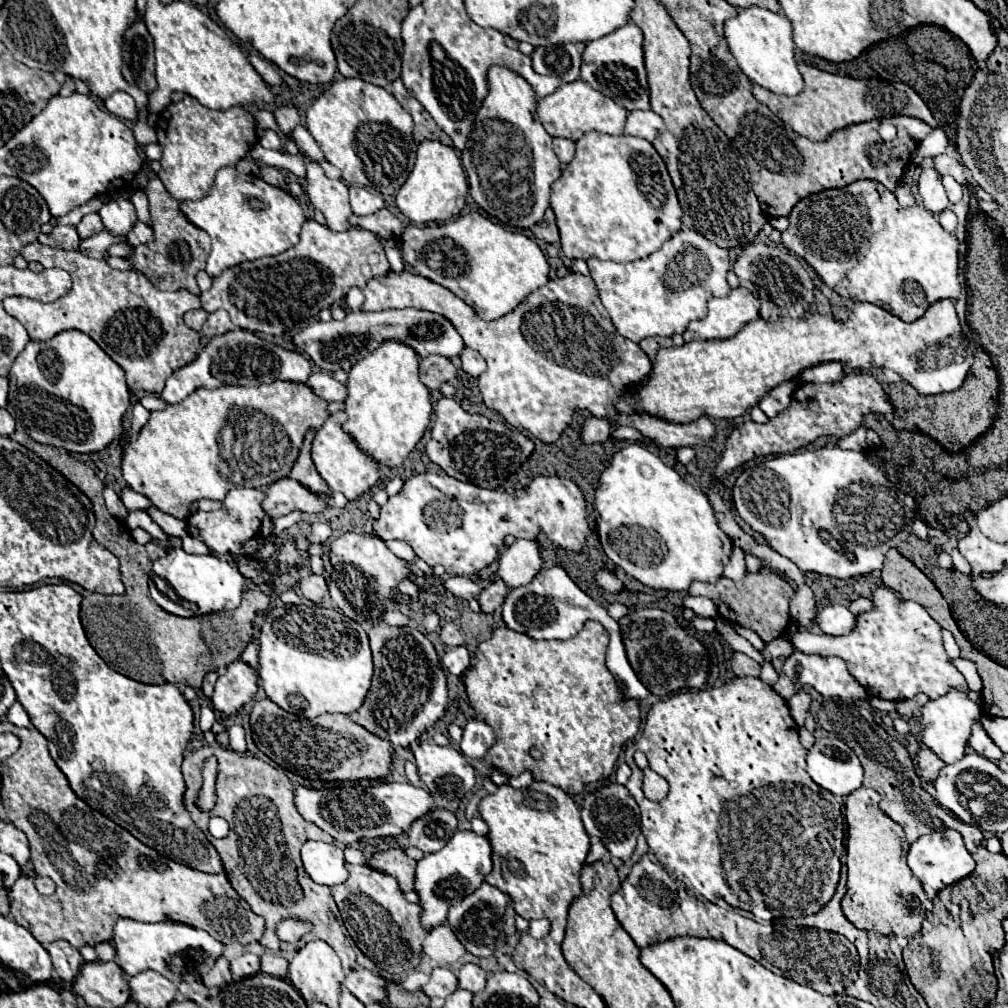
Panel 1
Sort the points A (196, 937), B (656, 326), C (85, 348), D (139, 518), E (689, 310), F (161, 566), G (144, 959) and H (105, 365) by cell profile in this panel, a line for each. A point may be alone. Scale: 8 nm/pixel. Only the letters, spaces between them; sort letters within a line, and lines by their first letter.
A G
B E
C H
D
F

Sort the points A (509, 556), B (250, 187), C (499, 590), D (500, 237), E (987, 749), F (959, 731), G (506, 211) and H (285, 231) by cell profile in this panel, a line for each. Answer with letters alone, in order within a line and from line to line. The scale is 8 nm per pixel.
A
B H
C
D
E
F
G

